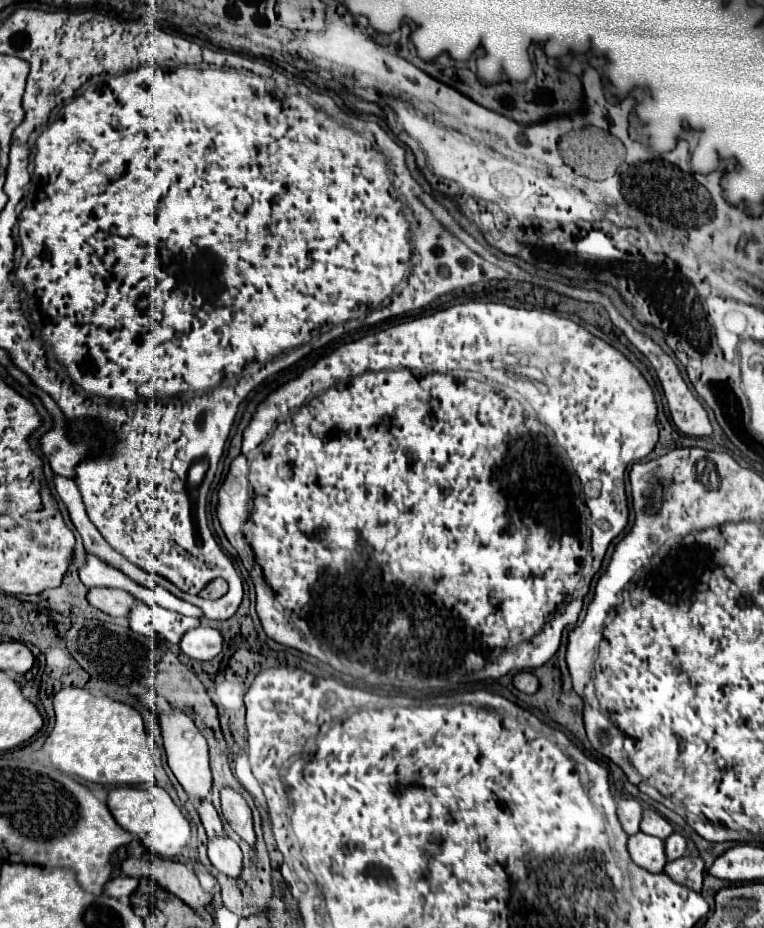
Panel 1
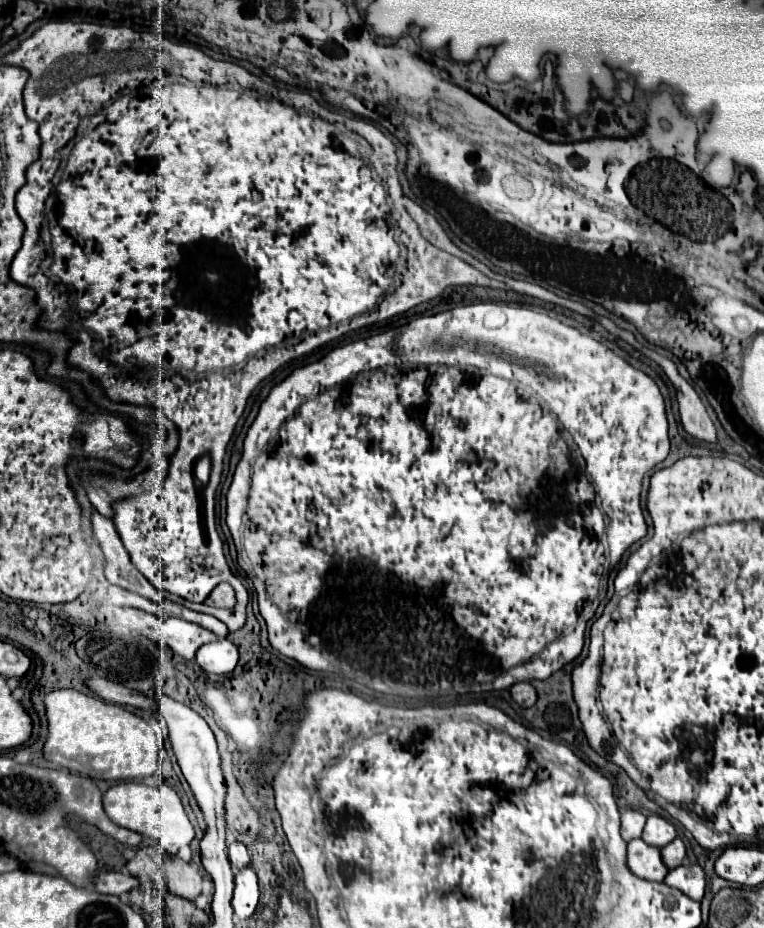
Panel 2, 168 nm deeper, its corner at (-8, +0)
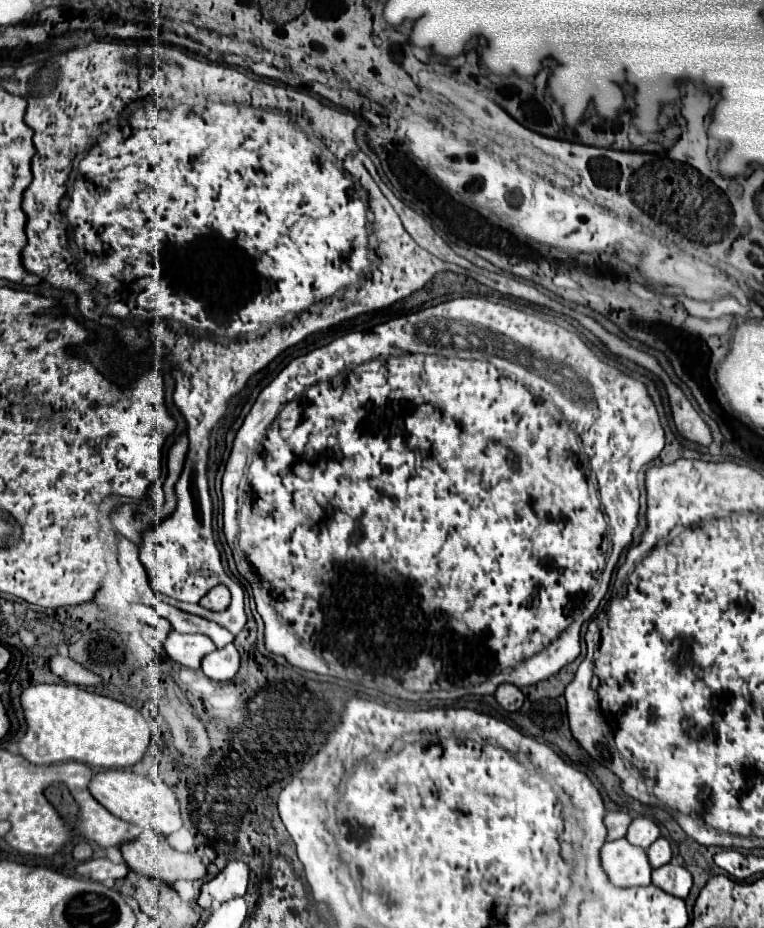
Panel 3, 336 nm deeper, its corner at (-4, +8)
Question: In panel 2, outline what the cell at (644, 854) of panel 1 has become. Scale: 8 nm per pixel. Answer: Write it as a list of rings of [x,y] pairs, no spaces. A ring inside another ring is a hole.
[[[634,839],[628,843],[628,859],[630,871],[648,881],[664,881],[668,869],[662,861],[660,849],[654,845],[646,845],[642,839]]]

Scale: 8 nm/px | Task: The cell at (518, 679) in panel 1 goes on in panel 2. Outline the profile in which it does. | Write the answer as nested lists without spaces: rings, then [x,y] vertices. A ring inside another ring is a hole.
[[[526,681],[514,683],[514,685],[510,687],[510,693],[512,693],[512,697],[518,701],[518,705],[522,705],[522,707],[532,707],[532,705],[536,703],[536,699],[538,699],[536,689],[532,687],[532,683],[526,683]]]

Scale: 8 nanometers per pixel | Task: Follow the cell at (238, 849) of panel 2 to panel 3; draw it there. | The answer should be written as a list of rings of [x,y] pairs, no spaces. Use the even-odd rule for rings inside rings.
[[[230,861],[226,869],[200,889],[198,905],[204,911],[212,911],[214,903],[226,903],[234,897],[242,897],[248,885],[248,865],[242,861]]]

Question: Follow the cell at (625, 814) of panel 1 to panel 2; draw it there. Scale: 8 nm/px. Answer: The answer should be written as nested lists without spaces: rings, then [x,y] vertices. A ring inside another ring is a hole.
[[[624,809],[622,811],[622,837],[626,841],[642,837],[642,829],[646,823],[646,815],[638,809]]]

